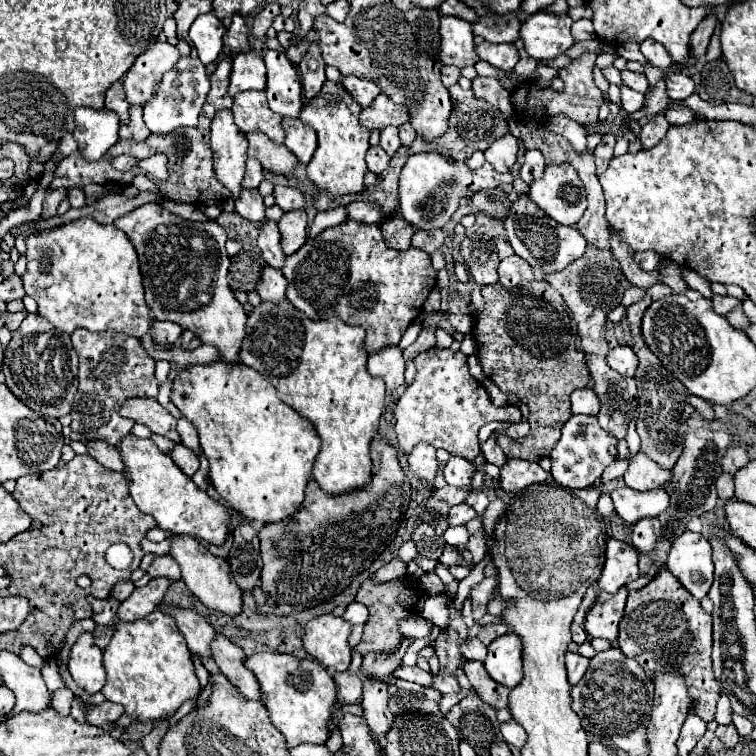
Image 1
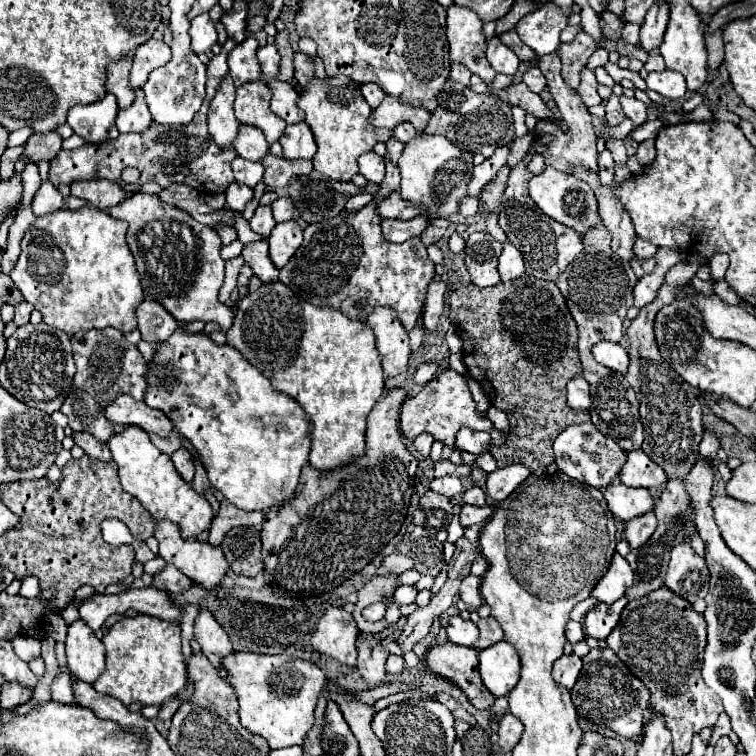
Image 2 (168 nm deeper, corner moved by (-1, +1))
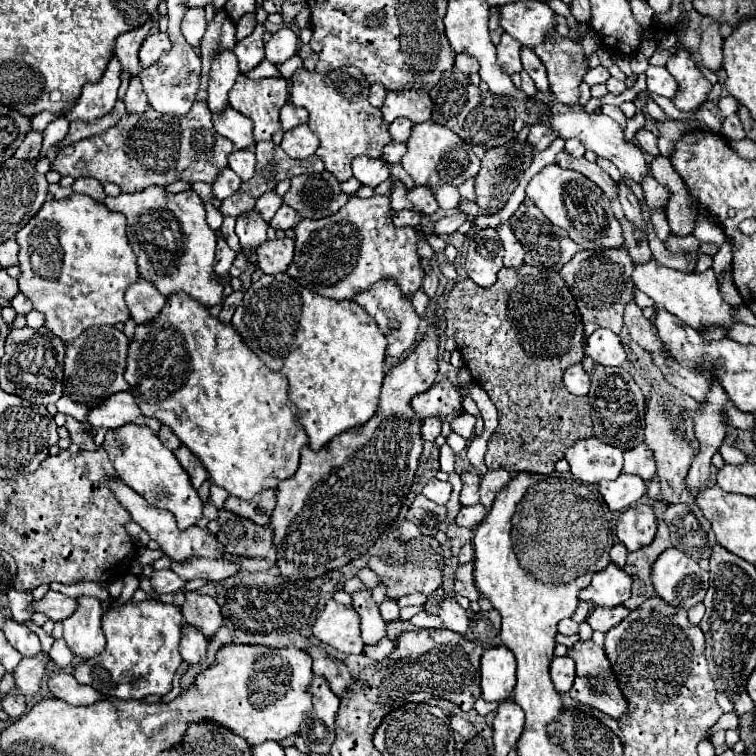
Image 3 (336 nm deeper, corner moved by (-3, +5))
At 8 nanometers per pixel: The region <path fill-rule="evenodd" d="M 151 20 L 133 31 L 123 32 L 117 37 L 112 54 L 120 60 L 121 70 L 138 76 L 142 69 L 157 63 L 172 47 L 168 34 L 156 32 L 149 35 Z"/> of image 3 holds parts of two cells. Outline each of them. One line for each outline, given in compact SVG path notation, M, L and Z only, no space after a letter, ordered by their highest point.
M151 20L133 31L123 32L117 37L112 54L120 60L121 70L131 76L138 76L142 68L139 63L138 51L151 29Z
M156 32L154 35L148 34L138 51L141 68L145 69L157 63L157 60L167 54L171 47L172 43L168 34L163 32Z

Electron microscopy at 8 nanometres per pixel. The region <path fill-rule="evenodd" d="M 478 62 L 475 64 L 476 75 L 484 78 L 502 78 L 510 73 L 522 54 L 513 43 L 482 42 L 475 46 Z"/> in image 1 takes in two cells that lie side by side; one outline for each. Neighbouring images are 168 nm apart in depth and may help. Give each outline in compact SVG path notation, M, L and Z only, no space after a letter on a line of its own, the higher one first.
M482 42L475 46L479 60L484 60L506 73L510 73L522 54L513 43Z
M478 60L475 64L475 70L476 70L476 75L484 78L502 78L504 74L507 74L504 72L504 70L500 70L500 68L496 68L496 66L492 66L490 63L487 63L484 60Z

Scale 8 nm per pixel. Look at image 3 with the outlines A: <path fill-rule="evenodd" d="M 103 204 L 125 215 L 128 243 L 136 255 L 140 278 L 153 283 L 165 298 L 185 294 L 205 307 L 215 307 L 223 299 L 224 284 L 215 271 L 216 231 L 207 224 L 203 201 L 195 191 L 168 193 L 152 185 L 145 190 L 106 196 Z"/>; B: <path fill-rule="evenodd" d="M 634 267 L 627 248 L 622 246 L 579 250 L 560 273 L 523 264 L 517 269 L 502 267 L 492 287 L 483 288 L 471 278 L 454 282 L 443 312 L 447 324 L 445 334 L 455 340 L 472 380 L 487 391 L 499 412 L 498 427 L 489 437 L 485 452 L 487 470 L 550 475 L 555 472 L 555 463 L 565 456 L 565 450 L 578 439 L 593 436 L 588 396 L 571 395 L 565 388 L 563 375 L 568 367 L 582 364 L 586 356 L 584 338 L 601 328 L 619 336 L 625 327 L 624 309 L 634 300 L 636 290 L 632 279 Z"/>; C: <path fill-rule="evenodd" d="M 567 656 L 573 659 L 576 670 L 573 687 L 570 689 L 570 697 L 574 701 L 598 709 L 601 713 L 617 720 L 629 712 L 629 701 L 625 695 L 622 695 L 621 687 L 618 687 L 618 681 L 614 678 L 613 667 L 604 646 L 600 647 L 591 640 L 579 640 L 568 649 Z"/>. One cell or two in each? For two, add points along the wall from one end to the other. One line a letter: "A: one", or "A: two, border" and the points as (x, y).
A: one
B: two, border (560, 273), (560, 277), (574, 298), (581, 318), (584, 337)
C: one

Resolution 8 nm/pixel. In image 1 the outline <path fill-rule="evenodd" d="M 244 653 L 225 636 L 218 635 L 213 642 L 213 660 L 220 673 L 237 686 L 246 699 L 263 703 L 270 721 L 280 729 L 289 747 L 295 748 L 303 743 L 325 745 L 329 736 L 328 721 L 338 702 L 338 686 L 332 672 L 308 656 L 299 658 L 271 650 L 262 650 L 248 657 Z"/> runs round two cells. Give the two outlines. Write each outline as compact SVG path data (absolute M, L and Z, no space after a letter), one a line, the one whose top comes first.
M218 635L213 642L213 660L218 664L220 673L237 686L246 699L263 703L261 684L254 672L246 668L247 657L244 653L240 646L225 636Z
M271 650L248 656L246 668L257 676L261 684L263 706L269 712L270 721L286 738L289 747L295 748L303 743L326 744L329 736L328 721L332 708L338 702L338 686L330 670L308 656L299 658Z

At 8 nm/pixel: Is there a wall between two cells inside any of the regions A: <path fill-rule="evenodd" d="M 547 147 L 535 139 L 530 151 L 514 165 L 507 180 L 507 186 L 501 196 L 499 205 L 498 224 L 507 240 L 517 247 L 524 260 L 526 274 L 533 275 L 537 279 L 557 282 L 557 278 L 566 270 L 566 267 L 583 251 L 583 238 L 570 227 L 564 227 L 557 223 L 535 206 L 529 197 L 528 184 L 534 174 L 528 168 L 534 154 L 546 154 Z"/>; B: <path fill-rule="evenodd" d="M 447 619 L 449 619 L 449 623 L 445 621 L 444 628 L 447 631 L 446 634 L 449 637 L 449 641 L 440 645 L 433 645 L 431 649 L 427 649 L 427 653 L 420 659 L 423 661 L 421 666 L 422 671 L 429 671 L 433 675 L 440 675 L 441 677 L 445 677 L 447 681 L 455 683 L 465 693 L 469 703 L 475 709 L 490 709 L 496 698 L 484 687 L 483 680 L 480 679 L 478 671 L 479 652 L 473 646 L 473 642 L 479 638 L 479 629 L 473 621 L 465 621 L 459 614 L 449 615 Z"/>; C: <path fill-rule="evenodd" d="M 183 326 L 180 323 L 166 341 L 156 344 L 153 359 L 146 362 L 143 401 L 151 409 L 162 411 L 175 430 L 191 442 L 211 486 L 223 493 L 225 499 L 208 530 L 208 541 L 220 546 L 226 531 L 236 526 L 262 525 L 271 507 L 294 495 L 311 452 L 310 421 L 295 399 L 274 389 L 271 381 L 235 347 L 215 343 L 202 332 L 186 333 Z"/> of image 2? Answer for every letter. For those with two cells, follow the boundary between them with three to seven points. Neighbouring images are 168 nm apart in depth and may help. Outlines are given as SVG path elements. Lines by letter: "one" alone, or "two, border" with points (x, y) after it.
A: one
B: two, border (448, 641), (461, 645), (473, 647)
C: two, border (225, 499), (227, 498), (237, 507), (244, 510), (263, 510), (265, 512)

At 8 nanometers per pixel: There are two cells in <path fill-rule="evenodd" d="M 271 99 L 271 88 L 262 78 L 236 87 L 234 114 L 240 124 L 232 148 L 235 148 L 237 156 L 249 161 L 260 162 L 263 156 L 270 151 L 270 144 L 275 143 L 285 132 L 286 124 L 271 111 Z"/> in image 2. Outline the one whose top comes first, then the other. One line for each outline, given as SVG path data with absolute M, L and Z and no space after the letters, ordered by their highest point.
M262 78L236 87L234 114L237 121L260 129L269 144L275 143L286 129L284 121L271 111L271 99L271 88Z
M239 124L232 148L235 148L237 156L249 161L260 162L263 156L270 151L270 144L265 140L263 132L257 127Z

